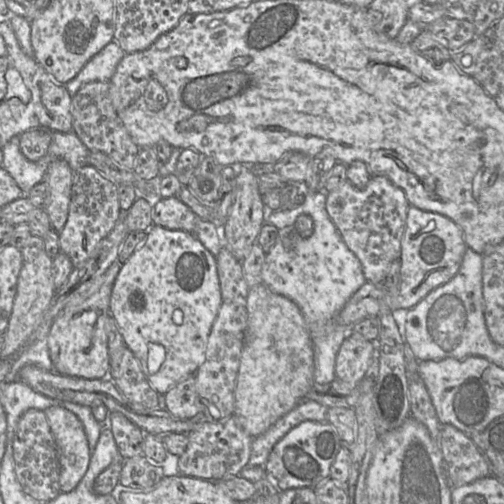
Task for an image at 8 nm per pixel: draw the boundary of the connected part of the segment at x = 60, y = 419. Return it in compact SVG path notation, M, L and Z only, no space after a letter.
M51 406L44 412L56 442L60 490L68 493L76 488L89 466L91 452L87 437L83 424L71 411Z

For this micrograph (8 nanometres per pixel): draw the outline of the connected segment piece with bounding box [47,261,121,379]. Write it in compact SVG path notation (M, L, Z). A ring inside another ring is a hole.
M112 263L100 288L87 299L75 299L58 314L47 334L49 355L54 371L70 377L101 379L108 377L110 358L106 320L110 317L110 297L121 263Z

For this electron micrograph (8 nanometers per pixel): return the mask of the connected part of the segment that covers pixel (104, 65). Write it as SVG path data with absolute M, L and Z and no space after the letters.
M111 41L95 54L72 80L65 84L68 92L73 96L87 83L109 82L125 54L116 41Z

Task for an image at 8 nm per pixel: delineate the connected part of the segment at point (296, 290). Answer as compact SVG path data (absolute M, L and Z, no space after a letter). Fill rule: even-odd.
M304 190L302 204L291 210L269 211L265 213L265 222L279 229L279 239L266 253L262 283L299 307L313 344L314 385L330 384L336 379L338 351L351 328L340 324L337 316L352 295L367 282L361 263L346 246L330 219L324 191ZM300 214L307 214L313 220L313 233L309 237L301 237L293 230Z

